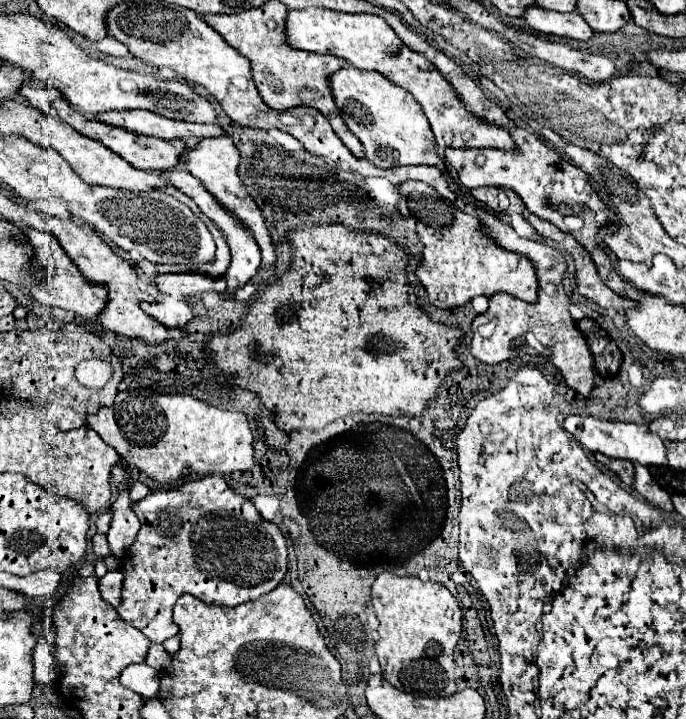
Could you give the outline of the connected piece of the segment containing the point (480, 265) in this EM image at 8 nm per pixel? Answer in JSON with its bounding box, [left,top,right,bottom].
[399,181,539,309]

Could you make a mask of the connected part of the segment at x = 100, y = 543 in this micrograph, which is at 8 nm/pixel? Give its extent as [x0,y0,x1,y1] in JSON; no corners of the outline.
[93,533,114,559]

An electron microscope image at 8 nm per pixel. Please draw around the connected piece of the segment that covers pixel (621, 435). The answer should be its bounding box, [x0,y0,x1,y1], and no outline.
[563,415,667,467]

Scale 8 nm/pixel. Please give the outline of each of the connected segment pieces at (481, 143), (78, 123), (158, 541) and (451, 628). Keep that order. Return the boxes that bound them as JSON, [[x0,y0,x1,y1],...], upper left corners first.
[[285,9,513,157],[49,93,187,171],[117,473,287,643],[371,573,461,697]]

